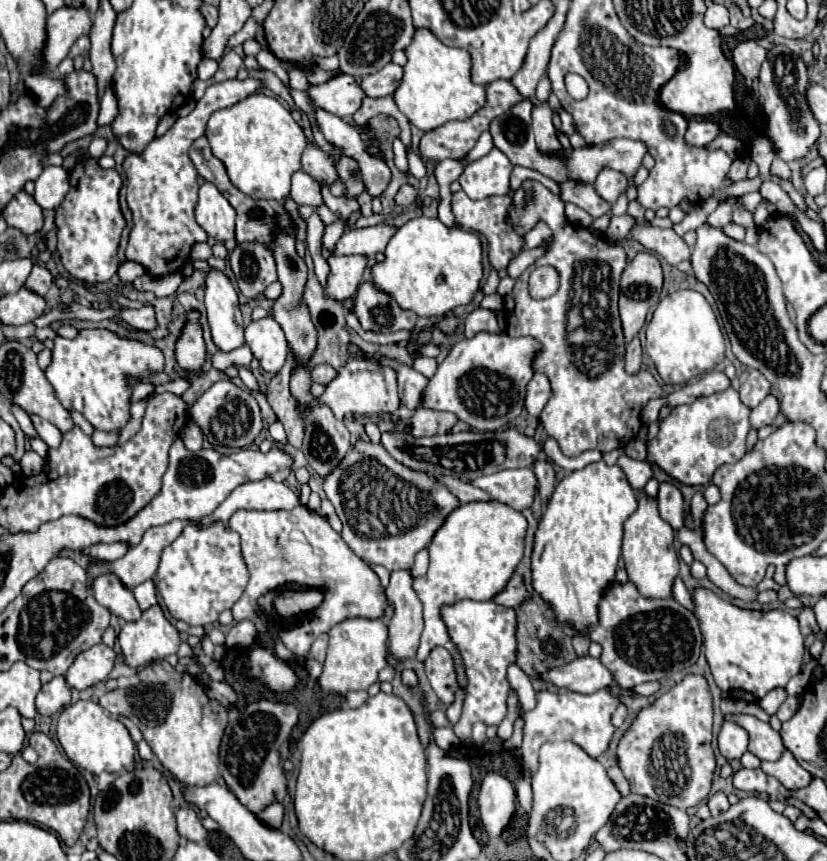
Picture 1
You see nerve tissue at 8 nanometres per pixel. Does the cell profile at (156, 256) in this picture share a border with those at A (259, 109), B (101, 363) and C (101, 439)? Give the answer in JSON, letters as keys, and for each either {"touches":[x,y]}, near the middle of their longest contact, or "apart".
{"A":{"touches":[225,108]},"B":"apart","C":"apart"}

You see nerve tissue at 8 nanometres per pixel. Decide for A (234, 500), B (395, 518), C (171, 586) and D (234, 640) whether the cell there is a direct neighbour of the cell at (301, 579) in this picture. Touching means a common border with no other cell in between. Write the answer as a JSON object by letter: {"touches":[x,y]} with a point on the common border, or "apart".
{"A":{"touches":[264,510]},"B":{"touches":[352,550]},"C":{"touches":[244,562]},"D":{"touches":[252,622]}}

